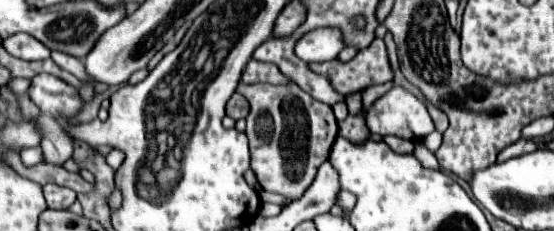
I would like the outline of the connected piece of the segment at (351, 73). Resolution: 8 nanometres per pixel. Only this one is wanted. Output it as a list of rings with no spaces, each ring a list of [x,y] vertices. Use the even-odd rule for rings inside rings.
[[[374,39],[370,47],[362,49],[354,59],[342,63],[340,59],[310,63],[314,73],[324,73],[334,83],[336,91],[342,95],[350,95],[356,91],[364,91],[370,85],[392,81],[392,69],[388,63],[386,47],[382,39]]]

